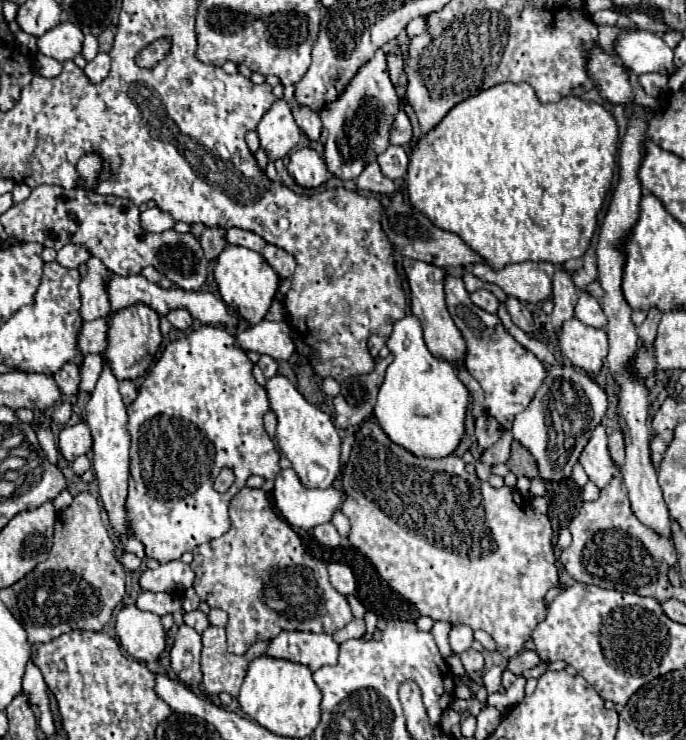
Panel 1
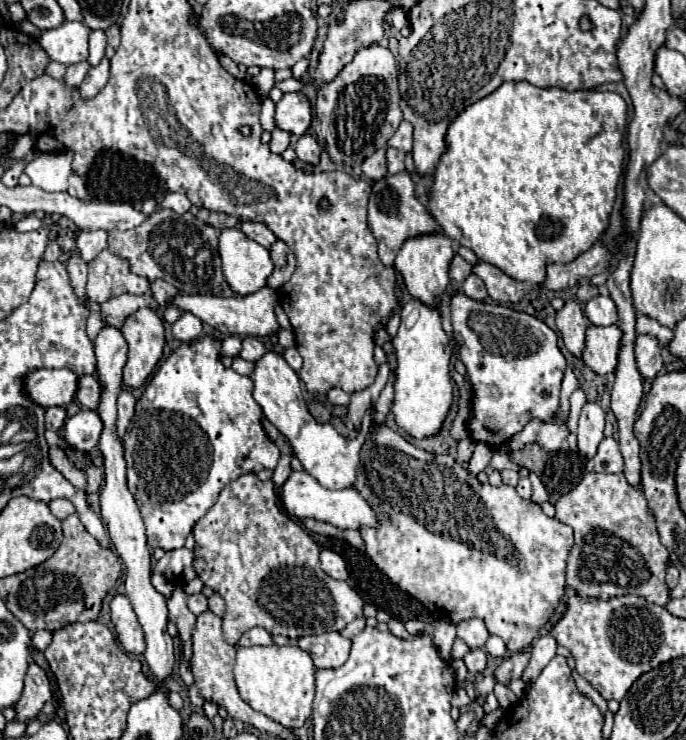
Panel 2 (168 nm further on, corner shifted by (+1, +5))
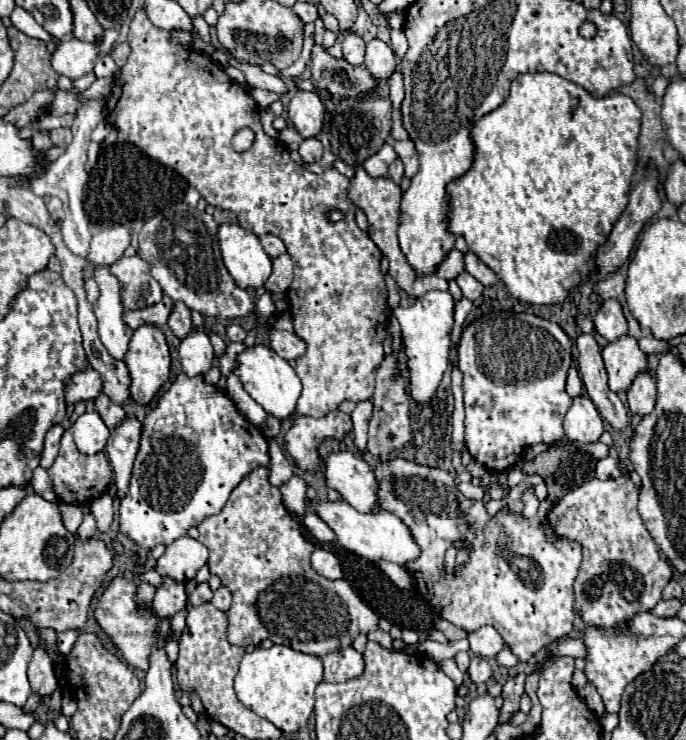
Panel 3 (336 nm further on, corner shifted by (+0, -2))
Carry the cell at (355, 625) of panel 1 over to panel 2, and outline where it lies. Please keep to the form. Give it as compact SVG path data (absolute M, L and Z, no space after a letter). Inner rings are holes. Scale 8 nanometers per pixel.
M359 617L359 619L351 621L351 623L341 631L341 635L347 637L347 639L353 639L353 637L359 635L363 629L365 629L365 617Z

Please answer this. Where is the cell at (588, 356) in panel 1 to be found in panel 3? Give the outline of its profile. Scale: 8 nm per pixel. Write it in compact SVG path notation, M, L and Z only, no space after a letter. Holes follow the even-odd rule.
M620 336L602 348L604 366L608 372L608 386L612 392L628 390L634 376L646 370L646 354L638 348L636 338Z

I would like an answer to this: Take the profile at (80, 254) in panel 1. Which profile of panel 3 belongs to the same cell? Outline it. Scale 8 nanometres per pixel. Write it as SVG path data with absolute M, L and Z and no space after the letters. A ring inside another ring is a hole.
M124 226L102 228L92 236L88 260L96 266L114 264L118 258L122 258L124 250L130 246L130 238L132 236Z

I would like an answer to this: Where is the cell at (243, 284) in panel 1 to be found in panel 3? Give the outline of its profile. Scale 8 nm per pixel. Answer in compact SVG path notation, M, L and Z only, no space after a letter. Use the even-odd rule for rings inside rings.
M222 224L218 230L224 266L238 286L260 288L272 272L272 260L264 252L256 234L234 226Z

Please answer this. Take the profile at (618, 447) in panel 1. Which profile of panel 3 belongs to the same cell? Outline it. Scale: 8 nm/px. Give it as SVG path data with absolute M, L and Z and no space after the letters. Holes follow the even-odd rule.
M610 448L608 456L602 458L602 460L598 460L598 464L596 464L596 476L598 476L600 480L620 478L620 476L624 476L624 474L626 474L626 472L622 472L622 468L620 468L620 458L618 458L618 452L616 452L614 448Z

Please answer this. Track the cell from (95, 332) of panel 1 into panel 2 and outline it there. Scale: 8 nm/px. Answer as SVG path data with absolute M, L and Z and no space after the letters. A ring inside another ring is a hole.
M125 293L125 295L119 295L119 297L105 301L101 305L101 317L105 323L121 327L125 323L125 319L141 307L151 307L153 311L157 311L157 301L153 299L153 295L139 295L137 297L137 295Z

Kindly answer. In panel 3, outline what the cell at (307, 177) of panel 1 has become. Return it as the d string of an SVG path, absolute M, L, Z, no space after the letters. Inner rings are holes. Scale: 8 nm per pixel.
M306 138L300 148L298 154L302 156L304 162L320 162L322 160L322 144L318 138Z

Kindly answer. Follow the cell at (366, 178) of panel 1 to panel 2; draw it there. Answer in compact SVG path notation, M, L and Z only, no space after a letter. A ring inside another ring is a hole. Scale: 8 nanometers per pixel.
M381 147L381 149L377 149L371 157L367 157L365 161L363 161L363 173L371 179L371 181L379 181L379 179L383 179L385 175L387 175L387 165L385 165L385 147Z

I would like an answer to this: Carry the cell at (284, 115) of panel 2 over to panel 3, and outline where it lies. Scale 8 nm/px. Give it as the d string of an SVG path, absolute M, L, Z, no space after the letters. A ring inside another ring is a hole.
M298 90L288 106L288 120L302 138L318 136L324 120L324 104L316 92Z

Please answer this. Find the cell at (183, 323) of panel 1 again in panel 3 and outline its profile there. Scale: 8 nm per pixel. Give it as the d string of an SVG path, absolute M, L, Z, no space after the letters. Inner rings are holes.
M200 328L190 330L190 334L182 338L178 352L180 352L180 362L182 362L182 372L186 372L188 376L206 374L208 368L212 366L214 350L212 350L210 338Z

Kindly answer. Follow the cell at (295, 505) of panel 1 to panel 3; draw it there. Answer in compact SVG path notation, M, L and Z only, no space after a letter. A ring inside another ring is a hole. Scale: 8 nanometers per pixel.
M306 498L306 508L310 512L314 512L318 518L322 518L334 530L340 546L344 546L346 550L350 550L366 560L384 558L394 564L406 564L406 562L418 558L418 554L420 554L420 548L412 540L406 524L400 518L396 518L394 514L388 514L386 510L372 510L372 514L360 514L358 510L348 506L348 502L344 502L344 500L332 502L332 500L320 500L320 498L314 498L314 500Z

